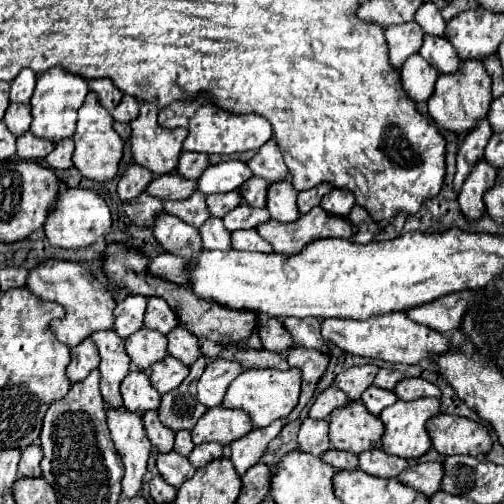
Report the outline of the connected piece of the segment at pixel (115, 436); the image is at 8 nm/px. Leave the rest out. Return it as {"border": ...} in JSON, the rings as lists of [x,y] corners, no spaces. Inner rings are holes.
{"border":[[[109,410],[107,422],[115,450],[125,466],[123,496],[135,498],[143,488],[143,476],[147,472],[147,460],[151,454],[151,444],[141,424],[141,416],[127,410]]]}

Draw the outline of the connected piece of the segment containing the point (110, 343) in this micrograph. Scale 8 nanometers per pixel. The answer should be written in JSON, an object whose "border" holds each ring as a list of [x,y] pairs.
{"border":[[[115,330],[95,332],[91,340],[95,342],[101,354],[99,372],[101,372],[101,394],[103,394],[105,406],[121,408],[123,404],[121,404],[119,386],[121,386],[121,380],[129,374],[129,366],[131,366],[123,340],[117,336]]]}

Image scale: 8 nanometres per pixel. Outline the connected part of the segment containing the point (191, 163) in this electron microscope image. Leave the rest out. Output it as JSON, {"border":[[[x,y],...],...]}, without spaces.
{"border":[[[183,152],[181,158],[179,158],[179,166],[177,166],[177,172],[185,178],[191,178],[191,180],[197,180],[201,176],[201,172],[209,166],[209,164],[219,163],[225,160],[221,155],[211,154],[197,154],[197,152]]]}

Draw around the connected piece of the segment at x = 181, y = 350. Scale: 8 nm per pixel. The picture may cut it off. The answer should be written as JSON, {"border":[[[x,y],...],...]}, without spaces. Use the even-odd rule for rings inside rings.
{"border":[[[177,326],[175,330],[171,330],[167,340],[169,340],[169,354],[187,366],[191,366],[201,356],[199,340],[183,326]]]}

